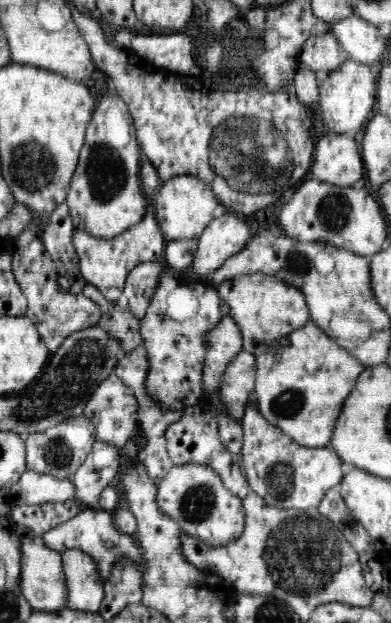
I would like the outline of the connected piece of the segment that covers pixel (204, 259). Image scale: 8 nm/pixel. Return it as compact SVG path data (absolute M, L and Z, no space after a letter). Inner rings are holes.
M235 212L214 218L197 238L197 251L191 263L193 272L210 277L227 259L243 249L250 235L245 218Z

